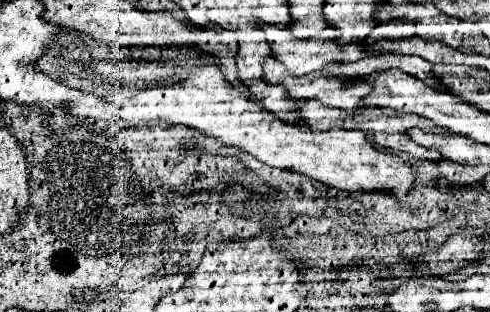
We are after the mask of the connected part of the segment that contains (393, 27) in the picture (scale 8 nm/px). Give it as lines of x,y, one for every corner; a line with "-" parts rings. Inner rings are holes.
391,21
388,23
382,22
376,25
372,30
369,39
363,41
363,47
371,47
373,39
380,40
383,38
402,39
412,36
417,36
414,23
401,21
-
371,37
373,39
371,39

